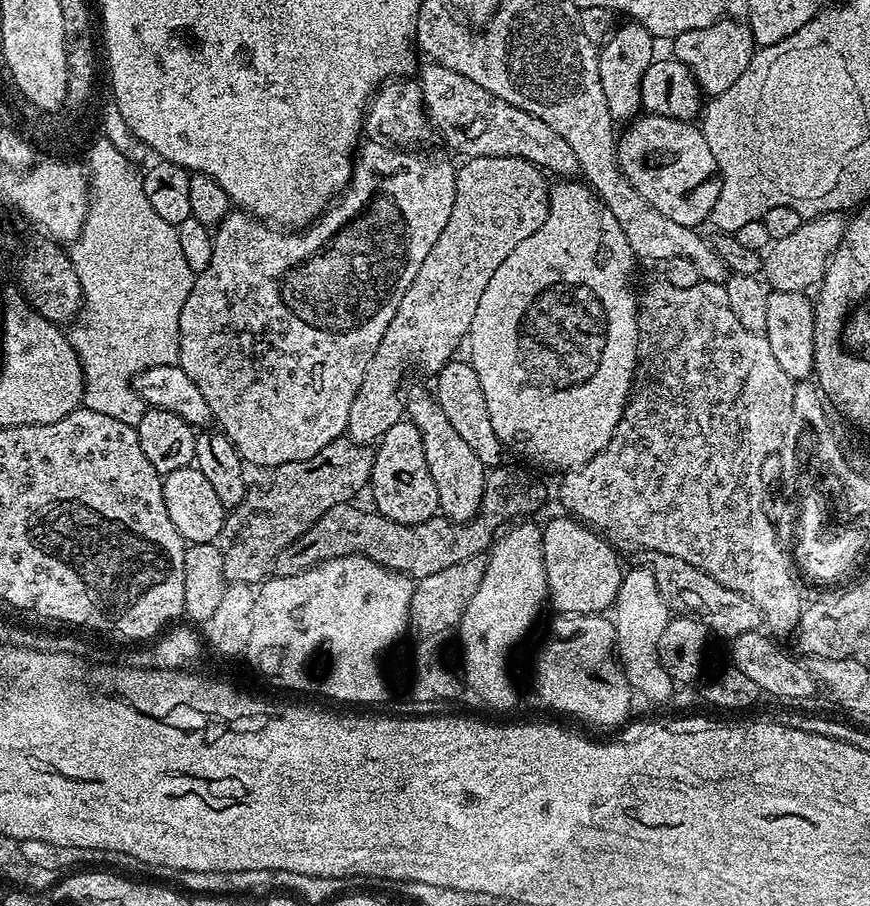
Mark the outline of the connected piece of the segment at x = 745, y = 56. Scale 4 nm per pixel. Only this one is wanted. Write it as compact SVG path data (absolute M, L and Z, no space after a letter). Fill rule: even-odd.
M736 18L716 20L710 26L702 26L698 30L686 30L671 37L670 44L671 55L692 71L693 78L700 85L701 93L712 98L730 90L730 86L734 86L734 82L742 78L742 70L750 66L754 51L752 29L747 23L740 21L739 24Z

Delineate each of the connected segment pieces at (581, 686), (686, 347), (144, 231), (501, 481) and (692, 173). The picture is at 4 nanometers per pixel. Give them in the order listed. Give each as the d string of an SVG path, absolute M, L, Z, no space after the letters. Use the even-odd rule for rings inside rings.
M582 612L555 618L552 633L536 660L536 692L541 702L600 728L618 727L632 708L634 693L616 654L615 623L607 615Z
M663 282L652 284L639 297L638 311L638 350L636 375L632 381L632 394L624 408L622 418L610 438L610 442L594 458L590 458L578 468L565 471L560 480L560 504L565 513L587 525L601 524L601 529L609 528L616 536L637 544L640 548L648 548L649 553L661 552L674 554L674 558L682 558L682 562L690 562L690 566L698 566L710 578L722 582L722 586L730 586L730 590L738 590L752 605L760 611L763 623L768 624L767 631L797 631L802 611L800 588L796 585L797 573L794 571L793 557L789 549L780 545L776 537L776 528L770 517L764 513L764 463L768 456L775 457L780 451L780 443L792 419L792 408L795 402L794 381L791 376L778 366L778 358L774 358L774 350L770 350L767 335L746 330L738 318L734 318L734 310L730 310L726 290L720 282L701 282L694 286L686 286L686 290L678 290L678 286L670 286Z
M100 143L92 152L95 183L91 215L83 239L70 247L83 303L66 335L84 371L83 407L134 426L146 411L145 400L134 387L136 377L148 368L175 365L180 359L178 318L192 289L194 273L182 255L177 225L164 221L150 206L141 169L136 169L123 154L120 148L113 150L108 143Z
M501 463L499 468L493 468L485 475L480 511L472 520L453 522L437 514L421 524L403 524L381 516L375 510L367 512L364 508L355 508L357 505L352 502L330 506L330 510L326 510L326 514L322 514L322 518L318 518L318 522L306 530L306 534L294 538L290 546L281 548L271 571L277 576L293 576L313 568L322 560L339 556L365 556L393 572L404 572L410 577L419 578L438 574L438 570L446 570L446 566L466 562L491 549L497 537L508 529L532 518L548 496L538 477L508 463Z
M651 114L641 115L628 127L632 128L626 129L624 136L622 132L619 137L616 157L634 190L646 198L658 214L666 214L666 218L678 222L678 226L699 229L700 223L711 217L712 207L718 203L715 195L696 196L692 200L692 192L717 175L716 159L710 154L710 146L706 146L703 131L686 120Z

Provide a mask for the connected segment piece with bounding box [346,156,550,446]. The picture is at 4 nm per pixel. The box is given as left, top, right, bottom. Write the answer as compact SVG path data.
M474 156L465 159L463 163L464 165L459 165L456 168L456 197L454 198L454 210L450 210L450 222L446 222L446 230L442 230L442 234L438 234L438 242L434 242L430 254L426 254L418 274L414 274L414 282L410 282L410 290L406 290L406 294L402 294L402 302L398 302L398 310L394 314L394 318L390 318L390 326L386 326L386 334L382 338L382 342L378 342L378 350L374 350L374 358L370 358L370 366L366 366L366 374L362 374L362 386L358 390L358 394L354 394L354 402L350 402L350 418L346 436L356 444L375 445L380 437L386 434L386 430L390 430L390 426L394 426L405 415L404 396L396 391L399 390L400 383L407 376L412 376L416 371L420 371L425 372L428 378L435 377L436 373L442 370L442 366L457 355L456 347L459 344L461 347L465 343L470 326L474 322L474 310L478 310L478 298L482 298L482 290L486 290L486 282L490 282L494 270L498 270L498 266L502 266L502 262L506 262L506 254L510 254L510 250L514 250L514 246L518 246L518 242L526 242L526 238L530 238L530 234L534 234L534 230L538 230L548 217L550 188L547 183L544 185L544 176L540 173L543 171L537 165L523 160L521 156Z

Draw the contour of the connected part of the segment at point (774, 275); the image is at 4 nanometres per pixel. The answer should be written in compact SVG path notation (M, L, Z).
M827 212L821 216L805 219L787 238L773 240L762 256L762 276L773 292L802 292L815 289L824 279L828 262L836 247L844 241L845 217L838 212Z

